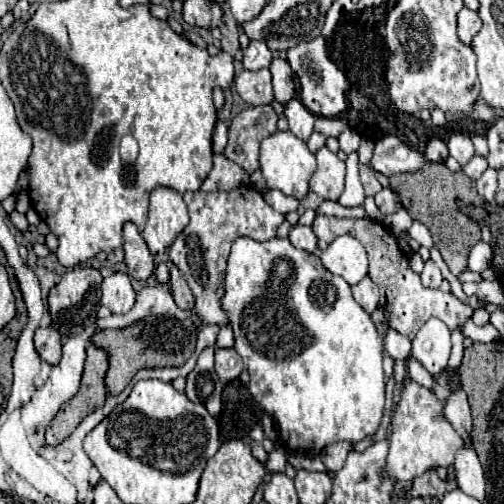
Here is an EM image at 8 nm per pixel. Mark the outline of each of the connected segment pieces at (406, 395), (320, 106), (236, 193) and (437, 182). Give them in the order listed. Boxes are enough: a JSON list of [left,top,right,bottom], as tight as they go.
[[381,379,463,503],[287,37,349,117],[171,187,285,325],[389,163,481,275]]

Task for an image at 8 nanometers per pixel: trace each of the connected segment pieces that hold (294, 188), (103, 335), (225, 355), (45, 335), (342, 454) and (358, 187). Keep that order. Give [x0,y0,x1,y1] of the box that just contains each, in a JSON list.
[[261,131,315,199],[93,317,195,395],[215,349,243,383],[35,327,61,365],[321,441,351,471],[339,151,363,207]]

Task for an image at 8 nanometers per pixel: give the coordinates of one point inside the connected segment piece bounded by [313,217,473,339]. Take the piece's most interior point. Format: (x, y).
(408, 304)

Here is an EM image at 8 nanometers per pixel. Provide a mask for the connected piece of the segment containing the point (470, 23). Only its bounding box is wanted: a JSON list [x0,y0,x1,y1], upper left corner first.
[457,7,481,45]

